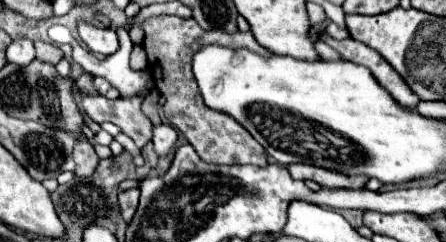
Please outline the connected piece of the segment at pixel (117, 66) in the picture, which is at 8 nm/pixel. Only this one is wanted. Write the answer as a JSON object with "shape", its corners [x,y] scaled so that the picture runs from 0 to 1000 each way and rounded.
{"shape":[[[265,112],[260,136],[269,153],[269,202],[256,227],[220,252],[202,211],[166,186],[161,244],[166,260],[184,269],[193,302],[242,326],[247,351],[269,376],[269,401],[327,401],[345,368],[336,360],[336,310],[332,293],[300,293],[291,277],[291,219],[300,178],[287,128],[278,112]]]}

